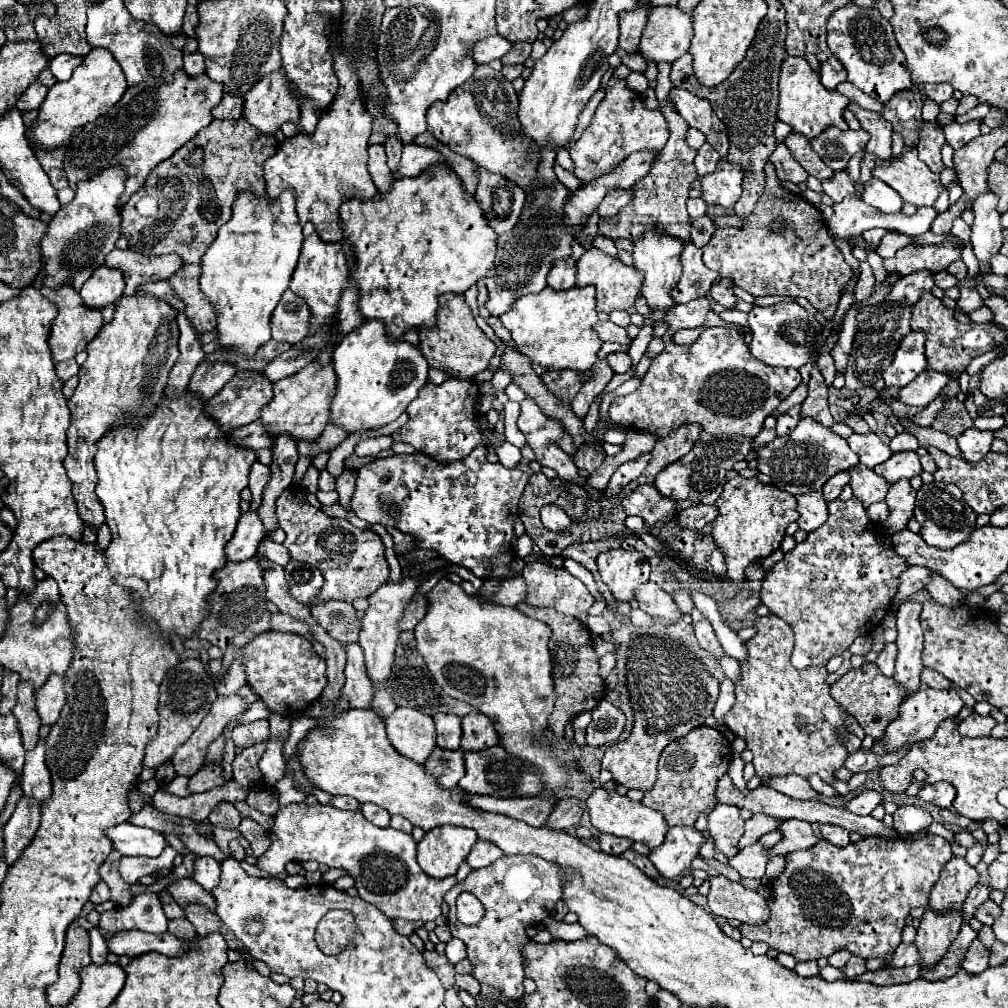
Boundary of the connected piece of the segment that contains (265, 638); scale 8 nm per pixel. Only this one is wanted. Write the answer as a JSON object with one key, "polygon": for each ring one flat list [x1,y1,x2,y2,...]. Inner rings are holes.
{"polygon":[[262,632,244,648,246,682,268,706,270,712,296,720,306,714,314,700,320,698,327,684,326,663,312,648,310,640,300,634]]}

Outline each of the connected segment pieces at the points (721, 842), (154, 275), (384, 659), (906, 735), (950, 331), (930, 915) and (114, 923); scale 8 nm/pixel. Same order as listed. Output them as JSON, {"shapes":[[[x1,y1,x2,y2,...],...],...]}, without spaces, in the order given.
{"shapes":[[[716,804,716,808,708,814,708,830,716,842,716,850,720,850,726,858,732,858,738,852,738,842,744,834,740,810,730,804]],[[112,250,104,258,104,266,122,270,124,280,126,280,124,294,132,294,136,290,136,286,142,282,166,280,168,276,172,276,182,266,182,260,176,254,148,258,148,256,140,256,132,250]],[[418,576,416,578,404,578,400,584,382,584,368,600,370,606,362,618,362,630,360,630,360,646,364,650,364,658,366,658,366,670,370,674,370,680,374,682,374,698,372,698,372,710,380,716,386,718,386,714,394,712,398,706,394,702,394,696,388,692,388,676,394,664,394,648,396,648,396,640,398,640,398,620,402,618,402,612,406,608,406,604,410,602,412,594,418,590]],[[920,690,910,698,904,698,904,702,900,704,900,714,894,722,888,724,886,734,884,734,884,742,888,746,888,752,900,748,906,742,918,742,918,740,926,740,932,738,932,734,936,732,938,724,946,718,954,718,958,716,958,712,964,708,964,700,960,698,958,690]],[[930,292,922,294,922,298,916,302,912,314,914,314,912,316,912,324,910,324,912,330,922,330,922,332,926,332,926,338,928,338,926,340,928,366,932,370,938,370,938,372,950,372,950,374,954,374,954,378,958,378,958,374,964,372,964,368,970,364,972,358,976,358,978,354,988,352,988,350,996,350,996,348,1000,348,1006,342,1006,332,1000,326,996,326,996,324,982,324,982,328,984,328,982,340,978,344,968,344,966,336,972,330,972,324,960,324,954,318,954,310,946,308,942,304,942,300,936,298]],[[926,910,926,914,920,920,920,928,916,932,914,944,920,952,920,966,932,968,940,962,940,958,946,954,948,946,956,938,958,930,962,926,962,916,958,912,946,912,936,914,934,910]],[[142,892,134,896,128,908,114,908,100,914,99,928,117,933,124,930,140,930,159,934,168,927,168,918,162,910,160,898,154,892]]]}

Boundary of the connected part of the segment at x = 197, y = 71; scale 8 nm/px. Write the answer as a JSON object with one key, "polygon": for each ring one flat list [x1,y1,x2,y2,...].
{"polygon":[[194,52,194,54,184,54,184,72,190,78,198,78,204,74,204,56]]}

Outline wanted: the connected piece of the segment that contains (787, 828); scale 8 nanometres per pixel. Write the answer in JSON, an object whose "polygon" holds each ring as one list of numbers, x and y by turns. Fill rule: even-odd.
{"polygon":[[784,820,778,830,784,834,784,838,770,848,768,858,776,854,790,854,796,850,808,850,810,846,820,842,820,838,816,838,816,834,812,832,812,826,802,820]]}

